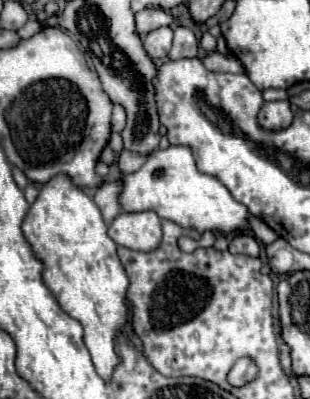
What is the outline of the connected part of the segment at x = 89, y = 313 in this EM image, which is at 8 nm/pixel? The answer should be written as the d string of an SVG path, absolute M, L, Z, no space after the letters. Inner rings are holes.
M54 177L52 181L48 181L40 189L38 199L30 207L30 211L28 211L28 215L22 223L22 231L24 231L24 237L34 251L34 257L40 259L42 265L44 265L42 281L48 285L48 289L52 291L52 295L58 301L58 305L70 317L74 317L82 323L84 345L90 351L96 373L104 381L110 381L112 371L120 363L120 355L116 353L116 335L130 321L128 301L126 301L126 293L128 293L130 283L128 283L128 275L126 275L126 271L124 271L124 267L122 267L122 263L116 255L116 243L106 235L106 223L100 215L100 209L82 189L72 185L68 181L68 177Z

